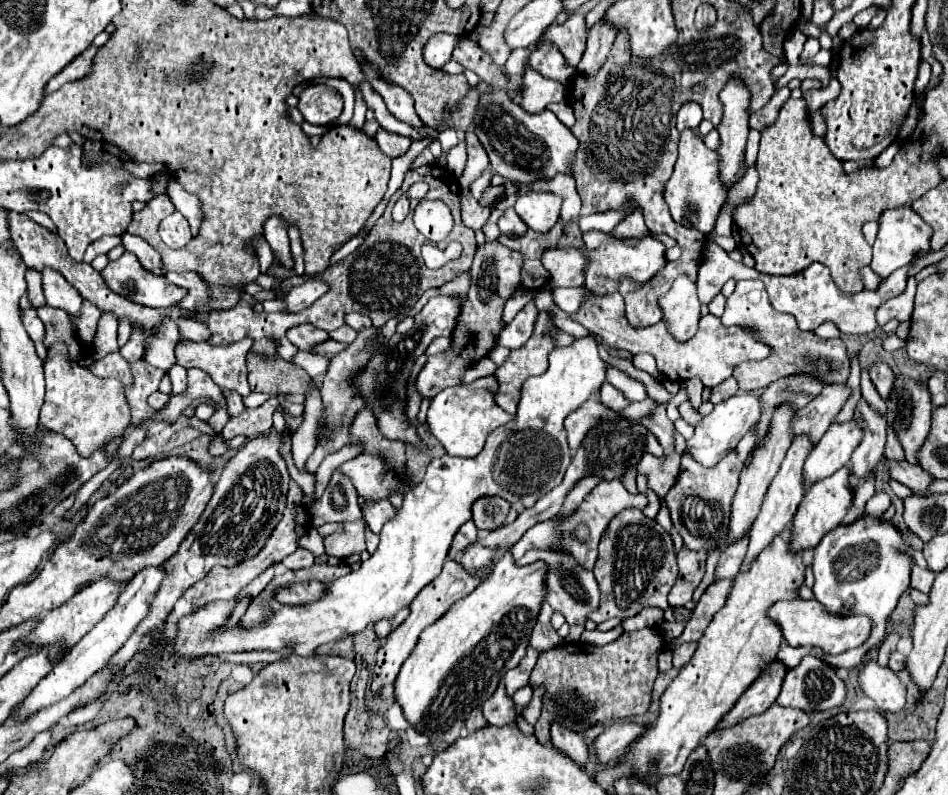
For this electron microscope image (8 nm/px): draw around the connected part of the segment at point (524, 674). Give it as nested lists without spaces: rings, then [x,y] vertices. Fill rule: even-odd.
[[[528,647],[528,649],[526,649],[526,655],[524,655],[522,661],[520,661],[520,665],[514,667],[514,669],[510,669],[510,671],[504,675],[504,683],[506,683],[508,695],[514,695],[516,689],[528,685],[528,679],[530,679],[530,673],[532,673],[534,665],[536,665],[538,655],[540,655],[540,651]]]

